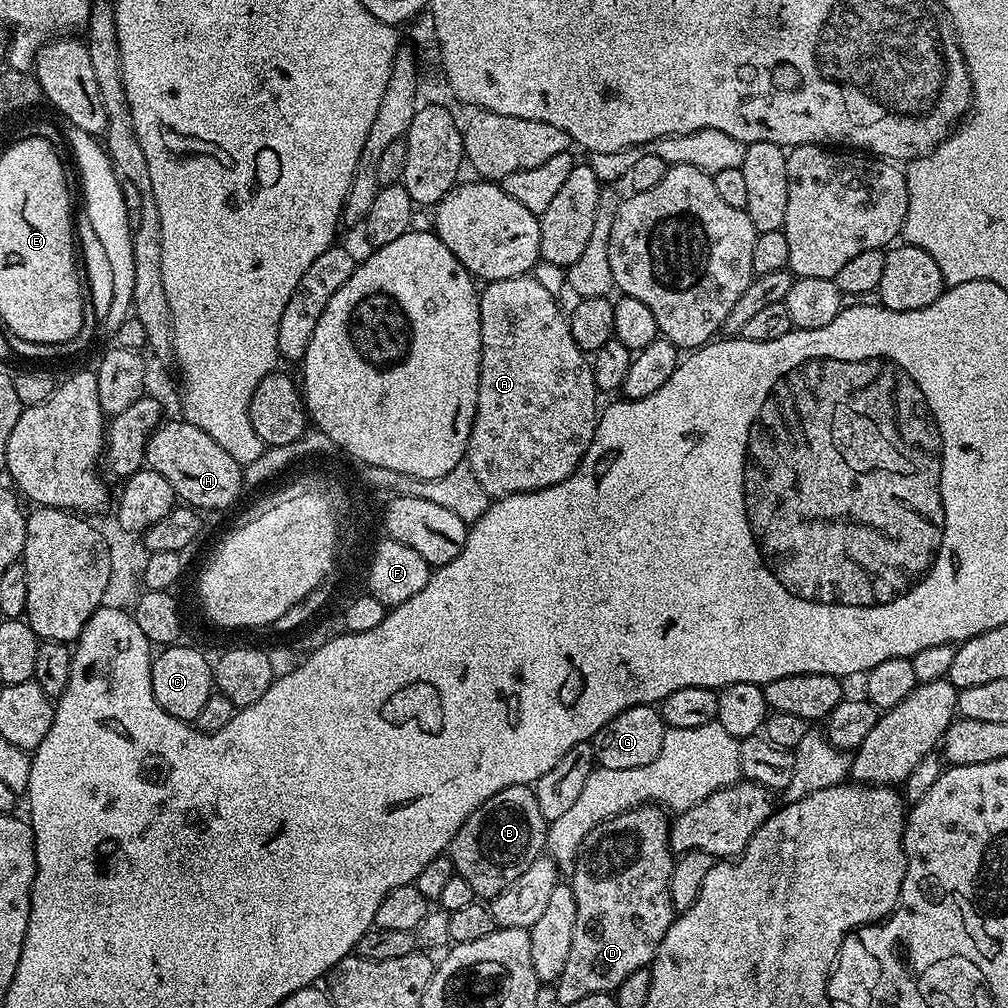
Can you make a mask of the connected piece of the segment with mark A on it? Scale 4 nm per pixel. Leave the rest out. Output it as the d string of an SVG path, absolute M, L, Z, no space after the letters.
M529 274L518 278L506 278L505 280L493 280L483 285L480 292L480 333L482 334L482 346L480 347L480 377L478 378L478 402L476 403L476 417L472 423L472 433L468 439L466 463L478 478L479 485L490 498L499 498L518 494L519 492L537 492L543 488L549 488L555 484L561 484L582 462L590 442L594 438L596 421L598 419L598 407L596 408L596 396L598 389L594 382L592 365L589 357L576 345L570 334L568 316L560 313L552 292L540 280L535 280L535 275Z

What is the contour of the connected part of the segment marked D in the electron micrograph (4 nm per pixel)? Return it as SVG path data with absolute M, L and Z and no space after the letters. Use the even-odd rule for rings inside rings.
M650 803L639 804L606 822L594 826L580 847L576 862L570 869L574 900L578 902L578 922L574 922L574 938L562 974L554 981L557 1002L570 1006L582 1002L590 994L615 993L634 970L651 965L666 930L670 930L674 909L670 902L670 878L674 853L668 838L670 816L665 809Z

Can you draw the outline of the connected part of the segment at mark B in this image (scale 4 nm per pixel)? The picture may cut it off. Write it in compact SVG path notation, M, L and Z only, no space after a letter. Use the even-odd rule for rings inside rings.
M519 784L498 790L494 798L482 802L482 806L466 818L458 834L454 834L450 855L456 875L466 878L466 882L474 886L477 897L498 895L514 882L514 878L526 874L526 866L545 851L548 826L549 821L542 818L538 798L529 785Z

